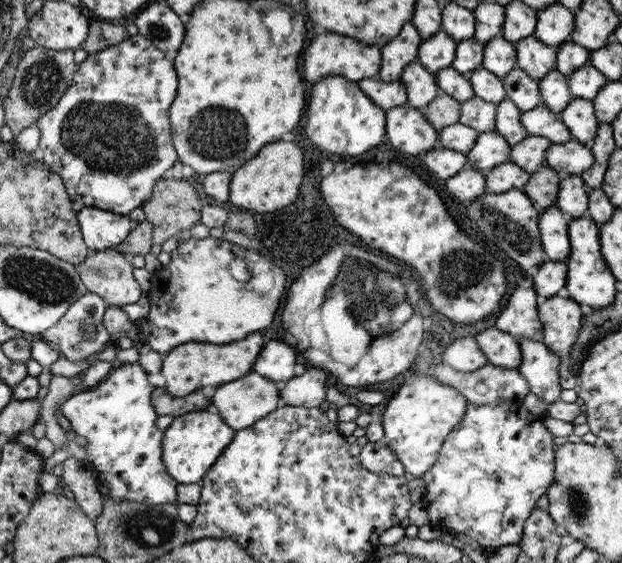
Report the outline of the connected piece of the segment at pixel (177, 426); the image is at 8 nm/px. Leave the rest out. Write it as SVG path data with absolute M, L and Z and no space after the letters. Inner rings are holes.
M212 409L175 416L169 426L163 430L163 440L161 440L161 461L164 463L167 475L178 484L200 483L201 478L205 477L205 472L212 468L221 452L224 452L233 434L234 430Z

